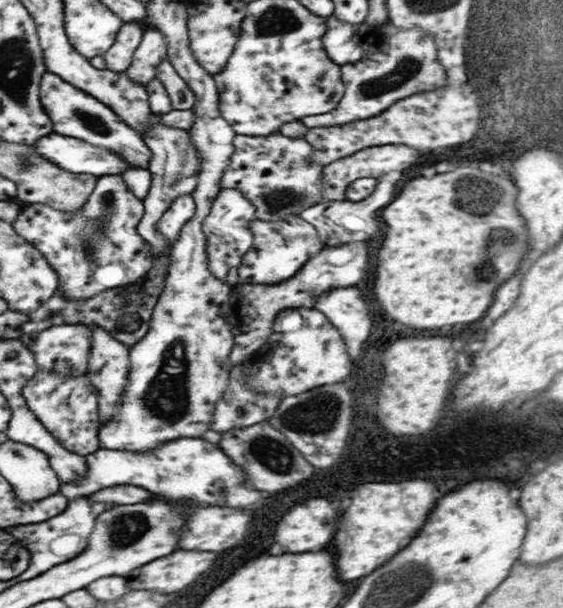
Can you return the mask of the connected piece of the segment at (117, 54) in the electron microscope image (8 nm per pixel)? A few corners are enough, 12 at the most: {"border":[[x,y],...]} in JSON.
{"border":[[124,22],[102,54],[105,69],[125,72],[144,24]]}

